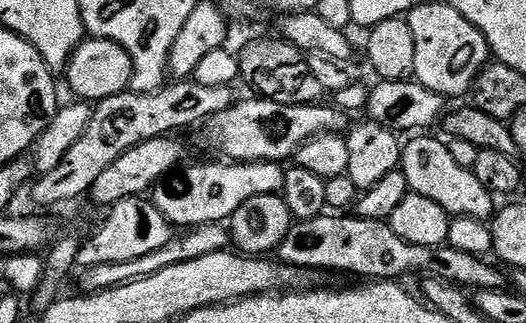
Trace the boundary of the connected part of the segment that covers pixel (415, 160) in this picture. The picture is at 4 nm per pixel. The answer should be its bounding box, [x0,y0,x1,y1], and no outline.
[401,133,497,221]

